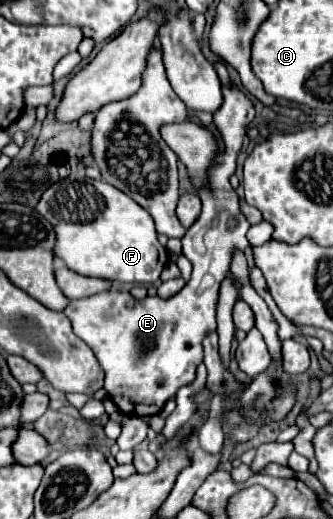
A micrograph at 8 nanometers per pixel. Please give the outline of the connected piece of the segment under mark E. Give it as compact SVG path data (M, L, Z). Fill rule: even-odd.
M223 88L223 96L223 106L213 114L213 124L221 134L223 150L209 168L205 186L199 190L203 210L187 230L187 236L181 240L183 256L193 264L191 280L169 300L161 300L159 296L133 300L129 292L107 290L87 298L71 300L65 308L65 316L71 320L73 334L89 344L89 348L99 358L105 372L103 390L107 390L109 398L121 414L155 416L181 386L195 380L195 368L203 360L203 336L213 332L217 326L215 310L219 300L219 286L229 272L233 252L245 250L249 246L245 234L251 224L241 212L239 196L231 188L229 178L237 170L237 154L243 146L243 138L255 116L255 110L239 88ZM127 404L131 404L133 410L127 410Z

